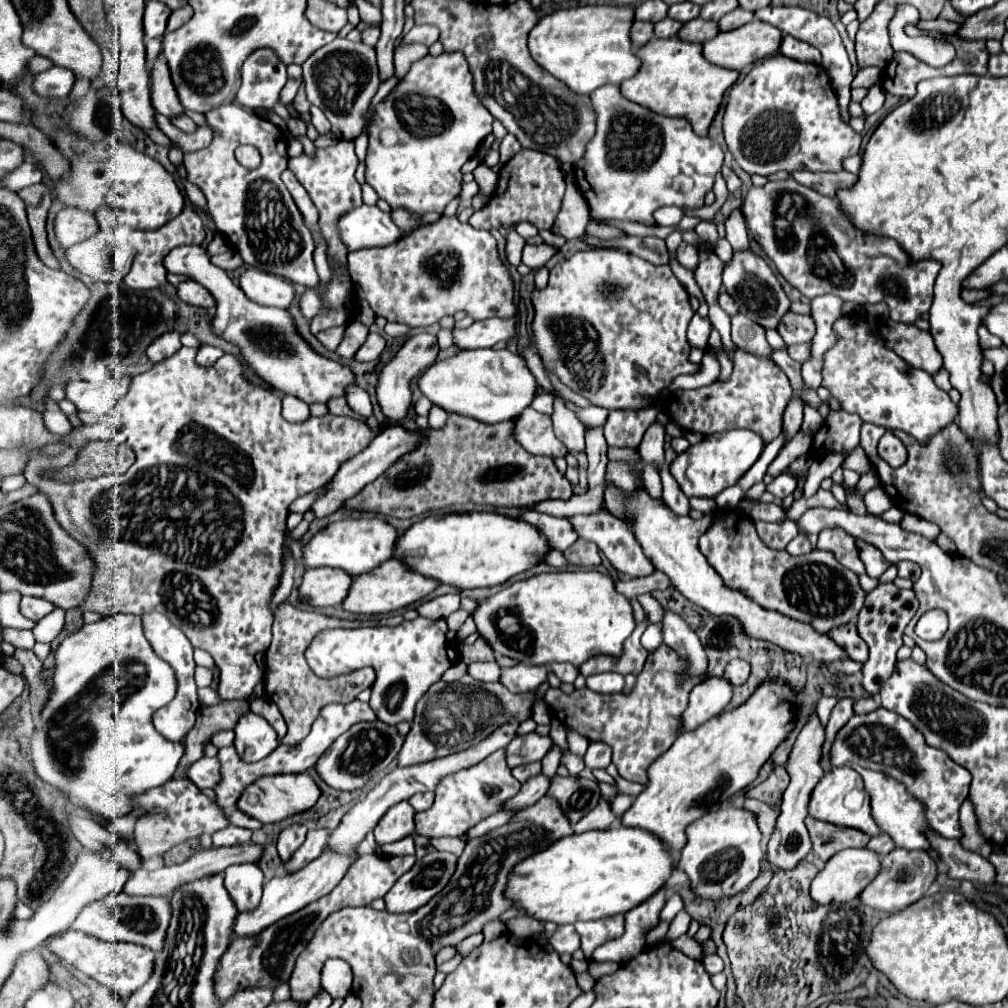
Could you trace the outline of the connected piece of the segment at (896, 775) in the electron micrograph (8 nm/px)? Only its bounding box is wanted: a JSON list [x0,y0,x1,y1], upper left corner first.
[829,707,971,839]

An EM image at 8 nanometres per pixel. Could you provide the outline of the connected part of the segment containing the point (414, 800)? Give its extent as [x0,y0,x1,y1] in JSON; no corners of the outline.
[409,791,433,811]

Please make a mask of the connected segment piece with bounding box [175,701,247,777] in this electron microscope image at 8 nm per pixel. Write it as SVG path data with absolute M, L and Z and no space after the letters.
M221 701L213 707L201 707L195 727L183 739L185 757L181 759L175 777L185 777L185 769L203 757L203 743L219 729L233 729L243 713L247 713L247 701Z

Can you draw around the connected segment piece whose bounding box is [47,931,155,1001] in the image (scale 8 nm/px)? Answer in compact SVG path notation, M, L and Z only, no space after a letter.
M67 931L61 935L55 935L53 939L49 939L47 949L57 955L61 961L73 965L75 969L79 969L81 973L85 973L87 977L95 979L97 983L113 989L121 1001L127 1001L129 995L133 995L133 991L137 991L139 987L143 987L149 977L153 975L153 951L149 951L147 947L141 945L133 945L133 943L109 943L103 939L97 939L93 935L87 935L83 931Z

